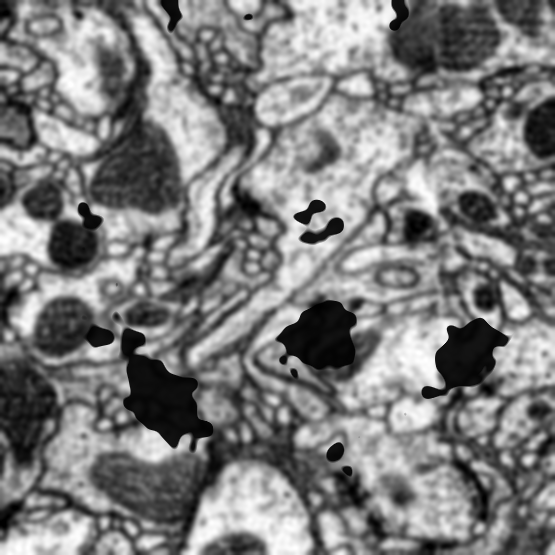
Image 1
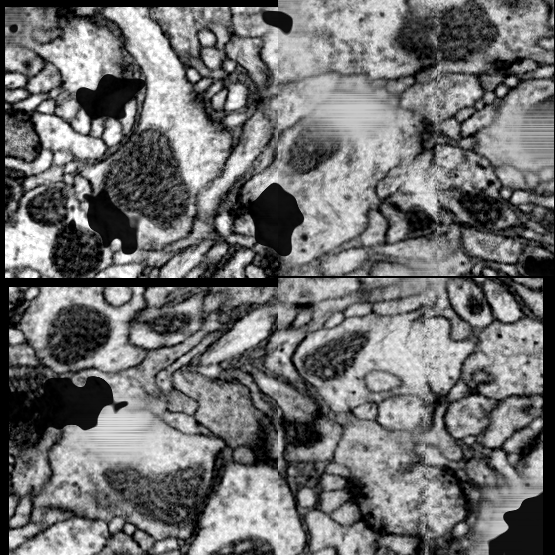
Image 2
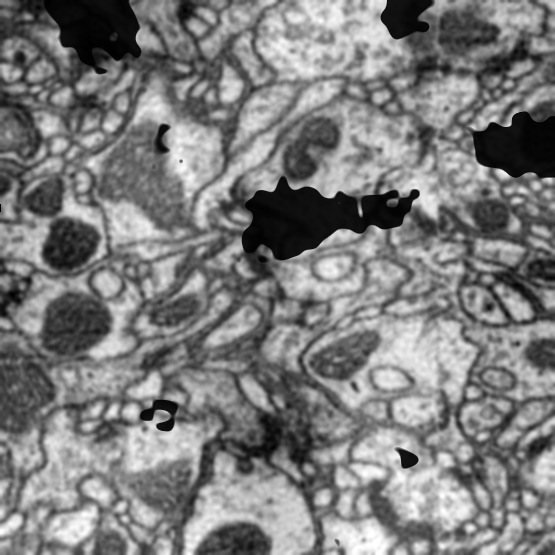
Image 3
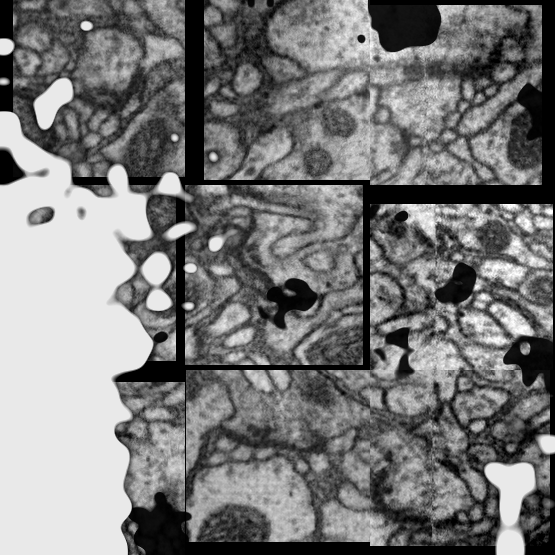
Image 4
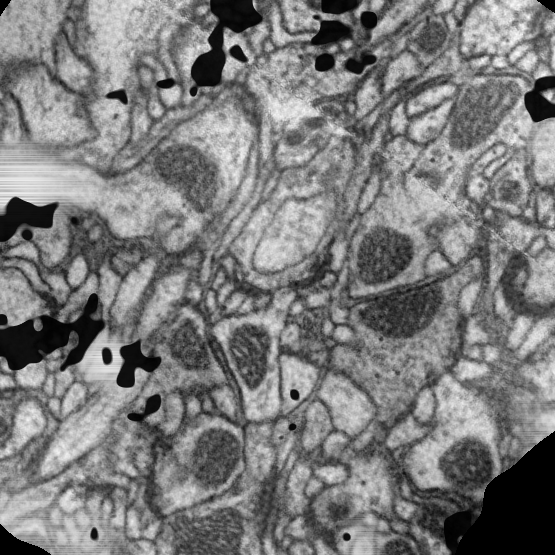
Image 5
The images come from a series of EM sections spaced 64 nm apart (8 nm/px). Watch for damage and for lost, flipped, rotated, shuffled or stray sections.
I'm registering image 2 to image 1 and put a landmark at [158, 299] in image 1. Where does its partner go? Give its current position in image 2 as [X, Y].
[167, 308]

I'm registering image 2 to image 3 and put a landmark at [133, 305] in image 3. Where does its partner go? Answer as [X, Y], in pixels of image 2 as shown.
[142, 314]

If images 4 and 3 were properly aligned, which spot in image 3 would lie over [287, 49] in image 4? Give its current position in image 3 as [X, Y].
[269, 55]

